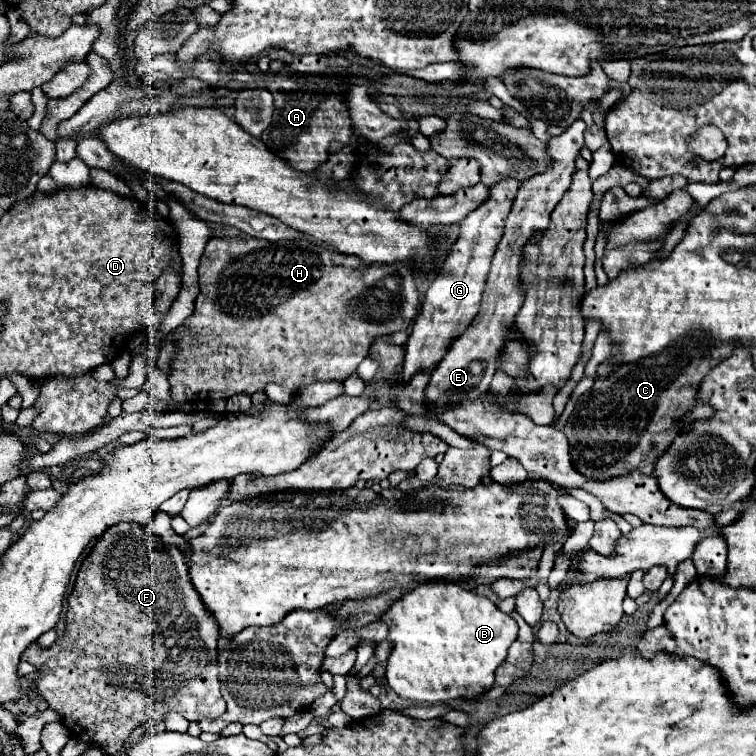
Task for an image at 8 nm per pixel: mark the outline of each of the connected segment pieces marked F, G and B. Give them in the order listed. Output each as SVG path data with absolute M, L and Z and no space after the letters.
M134 523L110 527L84 559L74 589L68 595L64 635L48 649L32 643L22 657L38 669L34 689L62 715L70 737L98 745L106 755L116 755L130 731L140 723L150 719L162 721L168 711L176 711L196 723L200 719L218 719L226 711L216 667L216 623L208 619L208 611L204 611L200 597L196 597L188 579L188 565L182 557L174 559L166 543Z
M502 179L500 183L492 185L490 199L476 211L468 213L468 217L462 221L460 237L450 247L446 261L444 261L444 269L440 275L434 277L434 281L424 297L420 315L416 315L416 319L414 319L412 333L406 343L404 373L400 379L402 383L408 383L420 371L426 371L426 373L434 371L436 365L446 355L452 341L456 339L456 335L462 335L464 329L468 327L468 323L472 323L472 319L476 317L480 299L482 299L482 291L484 291L484 285L488 279L490 261L496 251L496 245L502 239L504 221L512 209L512 201L516 197L518 187L520 187L520 181L516 181L516 179Z
M424 583L396 601L382 615L382 619L394 639L394 649L386 667L388 685L402 699L412 699L420 705L438 705L452 699L480 699L492 689L496 669L504 663L508 647L518 635L518 625L510 615L502 613L490 599L466 591L454 583Z

